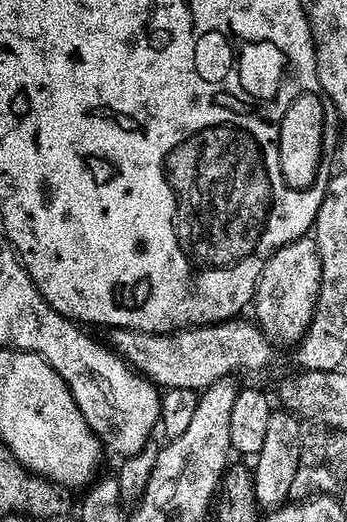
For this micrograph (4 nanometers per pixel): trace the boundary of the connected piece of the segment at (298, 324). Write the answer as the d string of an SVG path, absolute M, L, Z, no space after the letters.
M311 239L288 241L268 256L267 262L255 284L253 296L254 320L263 334L272 342L291 341L308 332L319 299L319 286L323 269L319 265L319 253Z

